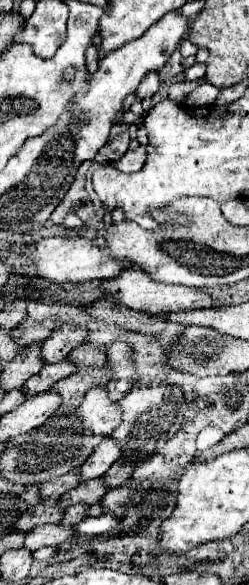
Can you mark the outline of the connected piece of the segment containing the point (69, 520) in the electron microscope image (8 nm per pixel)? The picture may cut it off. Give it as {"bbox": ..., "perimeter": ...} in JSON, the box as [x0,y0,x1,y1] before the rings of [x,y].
{"bbox":[64,504,88,526],"perimeter":[[[74,504],[70,508],[66,508],[66,514],[64,514],[64,526],[76,526],[88,512],[88,504]]]}

